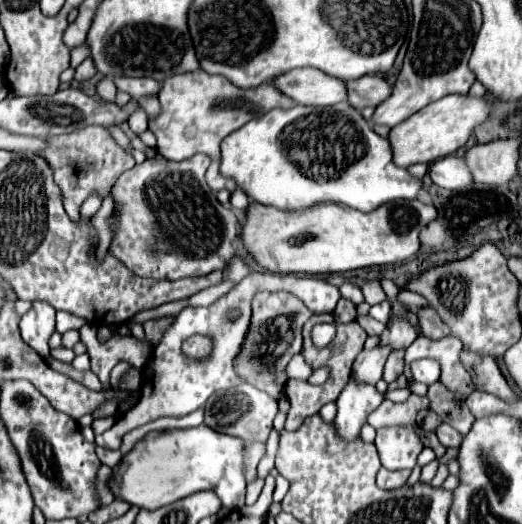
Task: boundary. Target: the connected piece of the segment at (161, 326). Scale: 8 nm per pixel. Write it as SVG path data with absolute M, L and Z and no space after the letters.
M165 317L165 319L159 319L159 321L147 321L147 323L143 325L143 329L145 329L145 339L147 339L151 345L155 345L155 343L159 341L161 331L165 331L165 329L169 327L169 321L171 321L171 317Z

